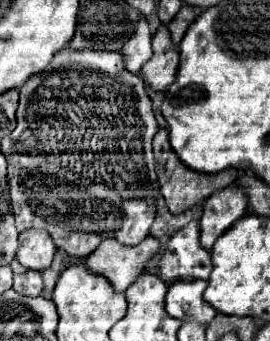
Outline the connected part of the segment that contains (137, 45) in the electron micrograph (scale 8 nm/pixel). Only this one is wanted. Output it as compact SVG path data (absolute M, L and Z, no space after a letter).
M142 17L140 19L140 25L136 27L136 33L134 37L130 37L122 49L122 57L124 57L124 63L126 63L126 69L130 73L136 73L140 75L140 69L142 65L150 59L152 55L152 35L148 31L148 23L146 19Z

